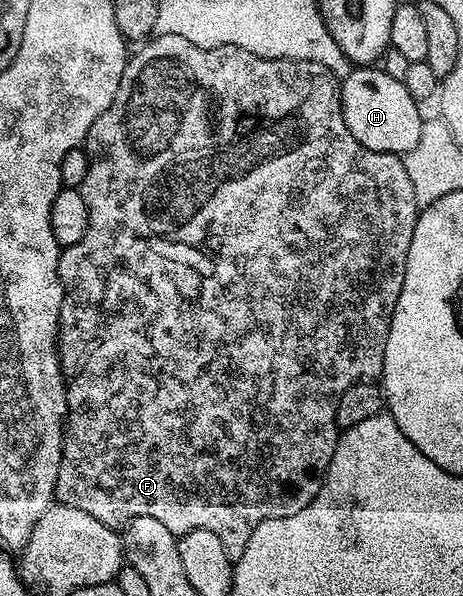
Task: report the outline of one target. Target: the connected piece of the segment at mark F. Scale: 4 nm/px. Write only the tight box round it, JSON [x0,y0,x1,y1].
[54,34,418,560]

